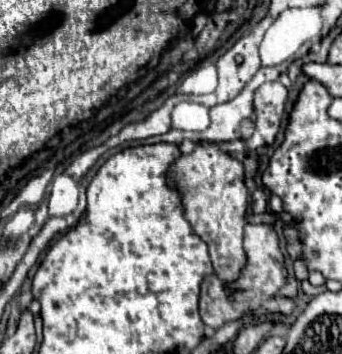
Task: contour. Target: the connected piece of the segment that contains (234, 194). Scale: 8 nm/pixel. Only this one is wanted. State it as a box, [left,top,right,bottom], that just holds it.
[168,143,250,283]

